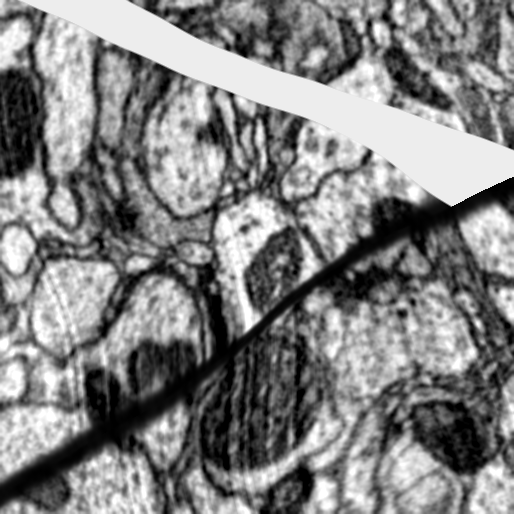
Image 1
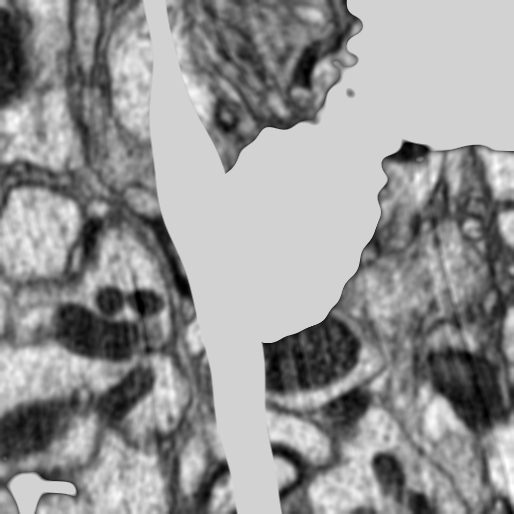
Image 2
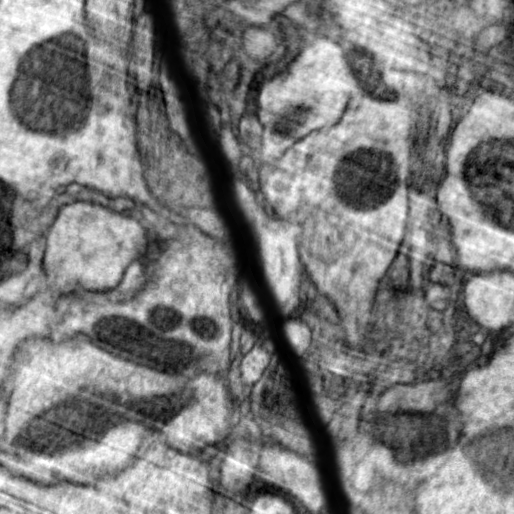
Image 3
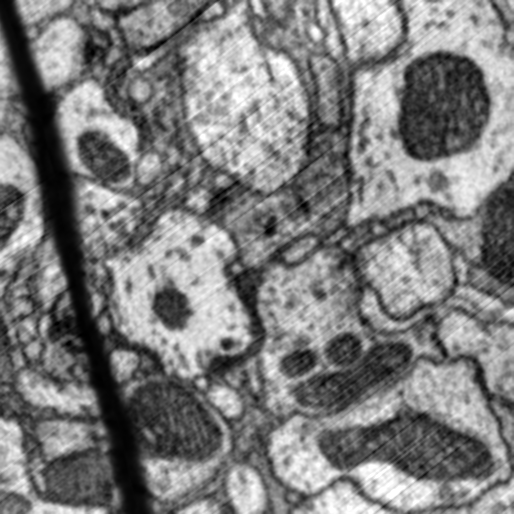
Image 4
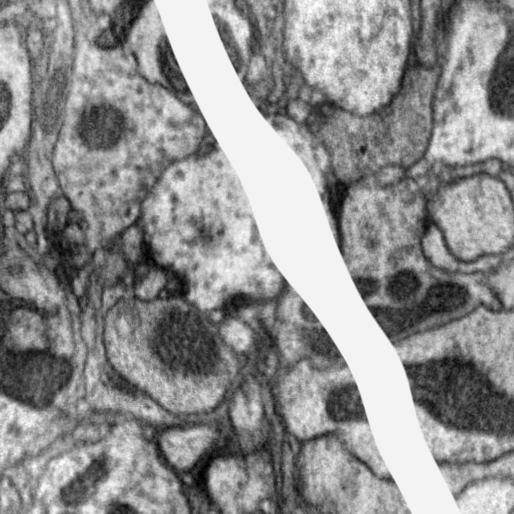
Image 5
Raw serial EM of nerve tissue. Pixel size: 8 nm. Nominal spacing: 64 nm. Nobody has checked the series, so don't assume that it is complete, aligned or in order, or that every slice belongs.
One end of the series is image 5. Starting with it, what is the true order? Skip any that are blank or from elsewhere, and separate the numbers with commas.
5, 4, 3, 2, 1

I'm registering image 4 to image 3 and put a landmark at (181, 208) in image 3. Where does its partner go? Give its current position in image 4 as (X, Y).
(315, 236)

